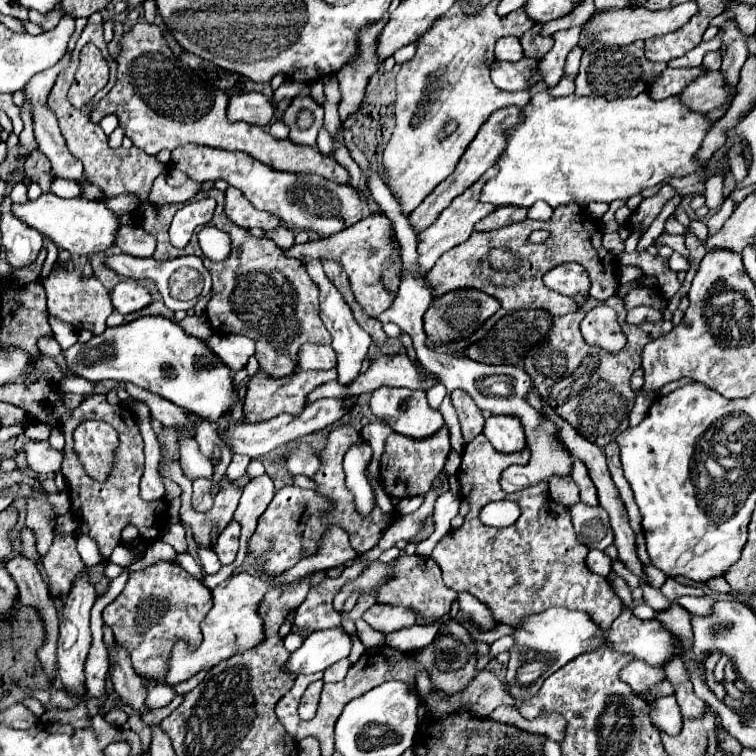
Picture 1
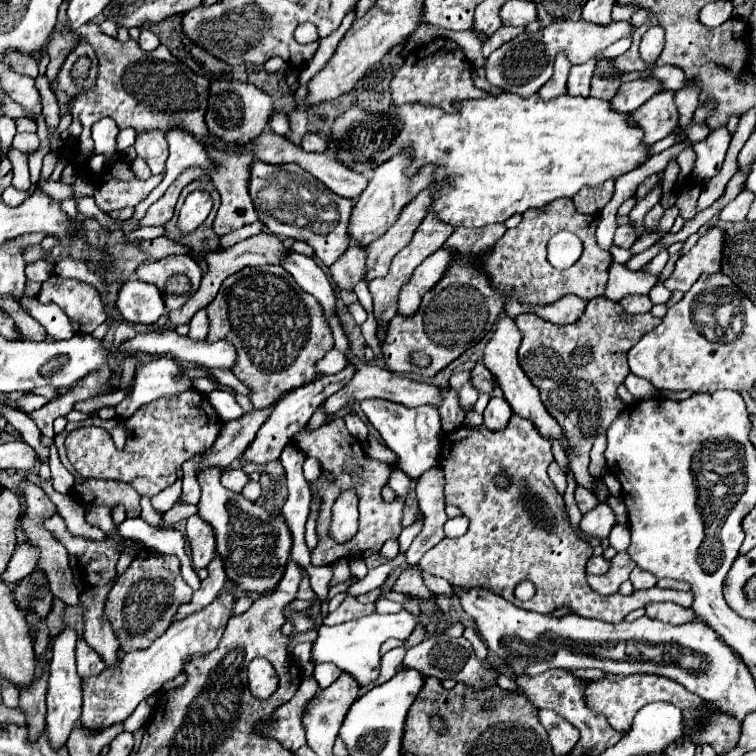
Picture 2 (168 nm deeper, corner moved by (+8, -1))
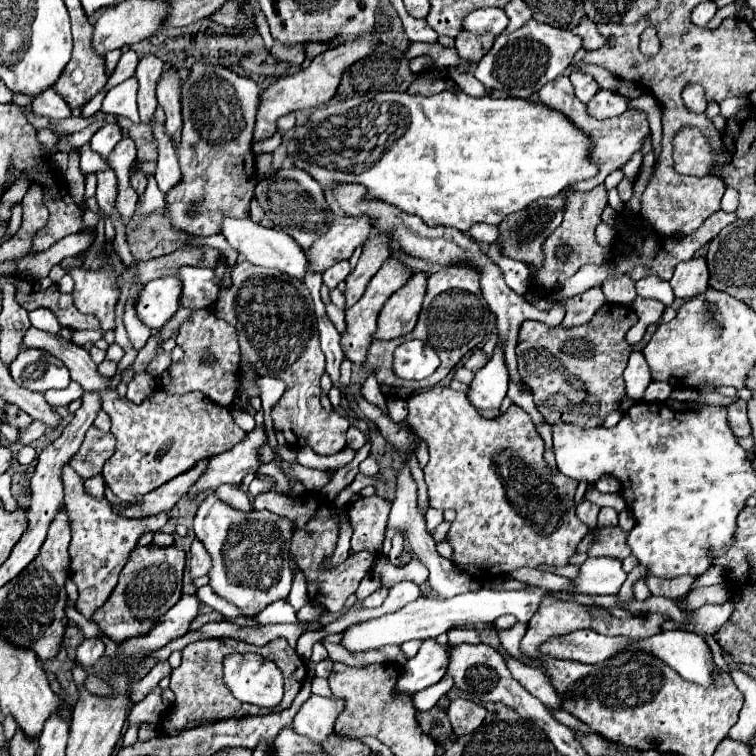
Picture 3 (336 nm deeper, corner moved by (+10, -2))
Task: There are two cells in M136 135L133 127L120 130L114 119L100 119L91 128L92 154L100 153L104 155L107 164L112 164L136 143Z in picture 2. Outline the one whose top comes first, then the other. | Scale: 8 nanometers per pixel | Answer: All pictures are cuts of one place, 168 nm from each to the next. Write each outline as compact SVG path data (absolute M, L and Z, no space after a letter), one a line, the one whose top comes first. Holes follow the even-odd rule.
M106 117L93 123L91 128L92 154L104 155L107 164L112 164L120 158L116 151L116 137L120 133L120 128L114 119Z
M127 127L124 130L121 129L120 133L118 133L118 137L116 137L116 151L120 155L123 155L130 146L132 147L134 143L136 143L136 135L137 132L133 127Z

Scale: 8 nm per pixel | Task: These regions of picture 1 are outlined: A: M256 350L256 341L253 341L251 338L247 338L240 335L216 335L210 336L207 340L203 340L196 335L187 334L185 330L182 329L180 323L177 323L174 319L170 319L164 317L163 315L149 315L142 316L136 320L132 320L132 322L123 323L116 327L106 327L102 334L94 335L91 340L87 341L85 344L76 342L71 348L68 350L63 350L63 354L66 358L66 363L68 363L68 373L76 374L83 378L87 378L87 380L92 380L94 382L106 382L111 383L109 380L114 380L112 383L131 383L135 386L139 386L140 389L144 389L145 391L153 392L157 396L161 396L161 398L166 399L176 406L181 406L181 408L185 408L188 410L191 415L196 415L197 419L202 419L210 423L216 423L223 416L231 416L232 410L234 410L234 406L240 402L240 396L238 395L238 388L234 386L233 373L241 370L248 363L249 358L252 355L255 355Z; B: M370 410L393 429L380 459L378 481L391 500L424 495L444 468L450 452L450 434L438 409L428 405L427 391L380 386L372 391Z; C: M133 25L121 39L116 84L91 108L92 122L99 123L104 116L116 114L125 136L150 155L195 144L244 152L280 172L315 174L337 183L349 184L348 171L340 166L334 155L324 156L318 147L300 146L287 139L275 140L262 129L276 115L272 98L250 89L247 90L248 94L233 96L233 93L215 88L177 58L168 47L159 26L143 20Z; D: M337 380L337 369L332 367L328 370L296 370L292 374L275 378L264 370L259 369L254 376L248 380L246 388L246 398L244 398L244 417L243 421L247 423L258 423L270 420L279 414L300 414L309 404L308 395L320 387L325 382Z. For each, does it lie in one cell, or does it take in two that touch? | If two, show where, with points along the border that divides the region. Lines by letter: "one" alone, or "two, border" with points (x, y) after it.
A: two, border (206, 340), (207, 345), (231, 369), (232, 373)
B: two, border (443, 422), (438, 429), (421, 438), (410, 437), (398, 431), (392, 431)
C: two, border (230, 94), (227, 101), (227, 116), (232, 121), (245, 121), (261, 127)
D: one

